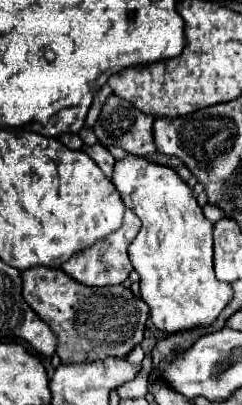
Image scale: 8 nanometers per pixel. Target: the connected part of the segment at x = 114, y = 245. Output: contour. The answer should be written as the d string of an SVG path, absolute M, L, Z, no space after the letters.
M127 209L125 215L123 215L123 225L121 225L121 229L117 229L117 233L111 233L109 237L105 237L105 239L97 241L95 245L91 245L89 249L73 255L69 261L63 263L61 269L67 275L71 275L75 281L79 281L83 285L91 285L91 287L123 283L129 277L129 273L133 271L129 255L127 255L127 247L135 239L135 235L139 233L139 227L141 227L139 217L131 209Z

